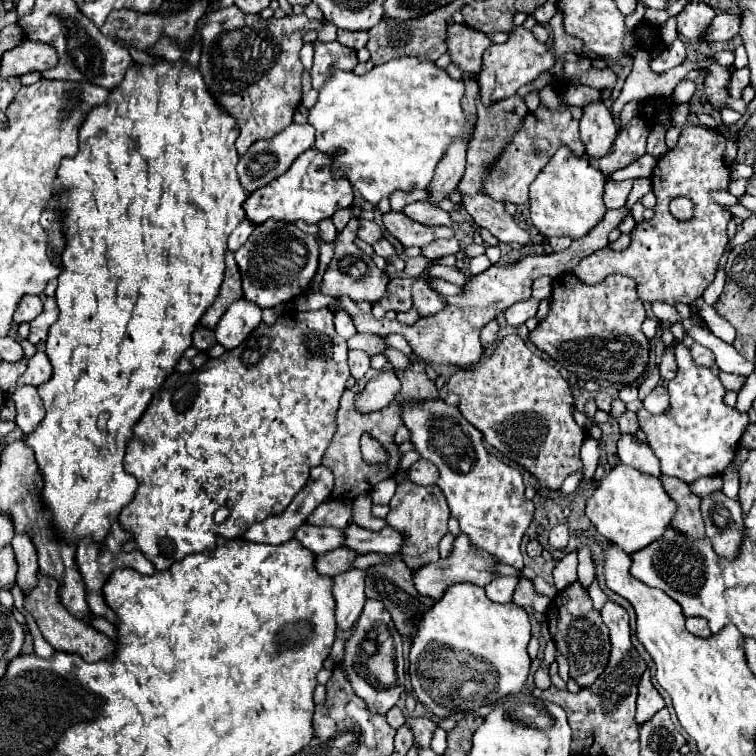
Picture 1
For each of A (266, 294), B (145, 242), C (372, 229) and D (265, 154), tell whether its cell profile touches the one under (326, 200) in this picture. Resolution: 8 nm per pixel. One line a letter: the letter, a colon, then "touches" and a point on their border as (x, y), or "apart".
A: touches (275, 219)
B: touches (243, 207)
C: apart
D: touches (284, 172)

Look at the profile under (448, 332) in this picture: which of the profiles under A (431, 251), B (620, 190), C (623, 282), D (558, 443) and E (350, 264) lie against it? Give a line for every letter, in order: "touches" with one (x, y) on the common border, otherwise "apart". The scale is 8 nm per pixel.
A: apart
B: touches (616, 208)
C: touches (560, 274)
D: touches (470, 366)
E: touches (347, 298)

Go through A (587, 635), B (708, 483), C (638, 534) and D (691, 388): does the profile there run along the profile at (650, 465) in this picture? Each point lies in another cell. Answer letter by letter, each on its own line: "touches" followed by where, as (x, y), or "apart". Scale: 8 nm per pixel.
A: apart
B: apart
C: touches (639, 469)
D: touches (656, 456)

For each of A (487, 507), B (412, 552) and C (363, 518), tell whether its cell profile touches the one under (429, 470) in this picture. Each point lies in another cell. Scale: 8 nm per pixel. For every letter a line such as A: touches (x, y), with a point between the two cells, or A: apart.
A: touches (435, 466)
B: touches (421, 483)
C: apart

